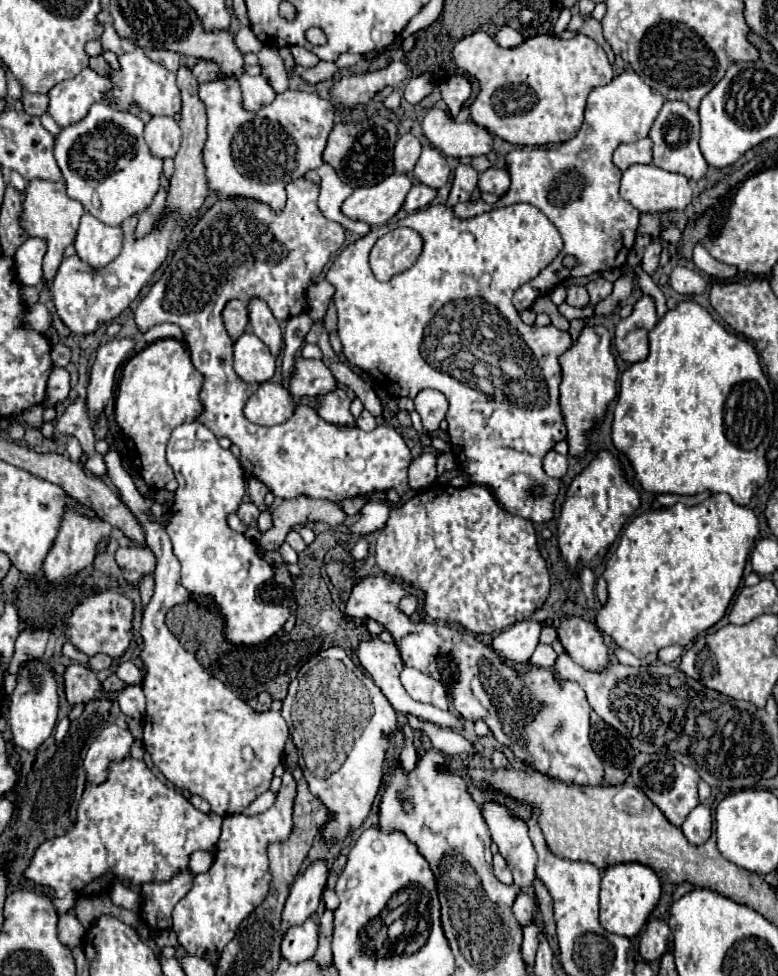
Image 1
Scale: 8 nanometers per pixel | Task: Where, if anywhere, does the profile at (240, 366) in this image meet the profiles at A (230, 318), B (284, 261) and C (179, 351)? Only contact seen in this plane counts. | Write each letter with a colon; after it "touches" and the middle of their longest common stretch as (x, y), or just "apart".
A: touches (240, 335)
B: touches (235, 370)
C: apart

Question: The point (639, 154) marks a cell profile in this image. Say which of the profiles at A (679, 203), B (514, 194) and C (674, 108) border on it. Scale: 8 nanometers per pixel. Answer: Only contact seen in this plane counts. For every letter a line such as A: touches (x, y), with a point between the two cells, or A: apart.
A: touches (637, 163)
B: touches (617, 146)
C: touches (651, 148)

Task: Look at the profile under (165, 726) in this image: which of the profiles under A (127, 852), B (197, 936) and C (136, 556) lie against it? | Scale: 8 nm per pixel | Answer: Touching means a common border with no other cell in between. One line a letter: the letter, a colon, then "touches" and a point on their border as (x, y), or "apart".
A: touches (176, 788)
B: touches (232, 813)
C: touches (152, 554)

